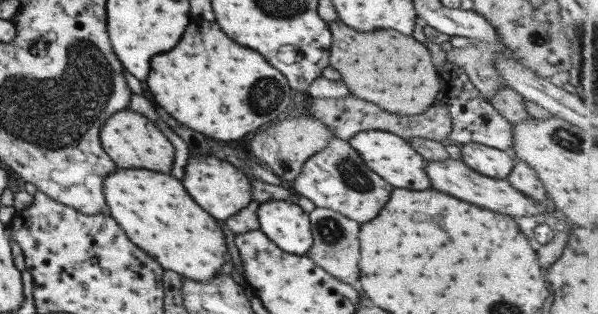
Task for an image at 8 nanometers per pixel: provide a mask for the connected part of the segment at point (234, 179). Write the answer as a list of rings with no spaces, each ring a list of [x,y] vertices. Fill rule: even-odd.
[[[215,157],[189,159],[185,167],[183,185],[189,195],[193,193],[193,199],[197,201],[197,205],[201,205],[209,215],[217,219],[229,219],[231,215],[245,209],[252,199],[252,185],[249,177],[238,167],[233,167],[225,161],[219,161]]]

